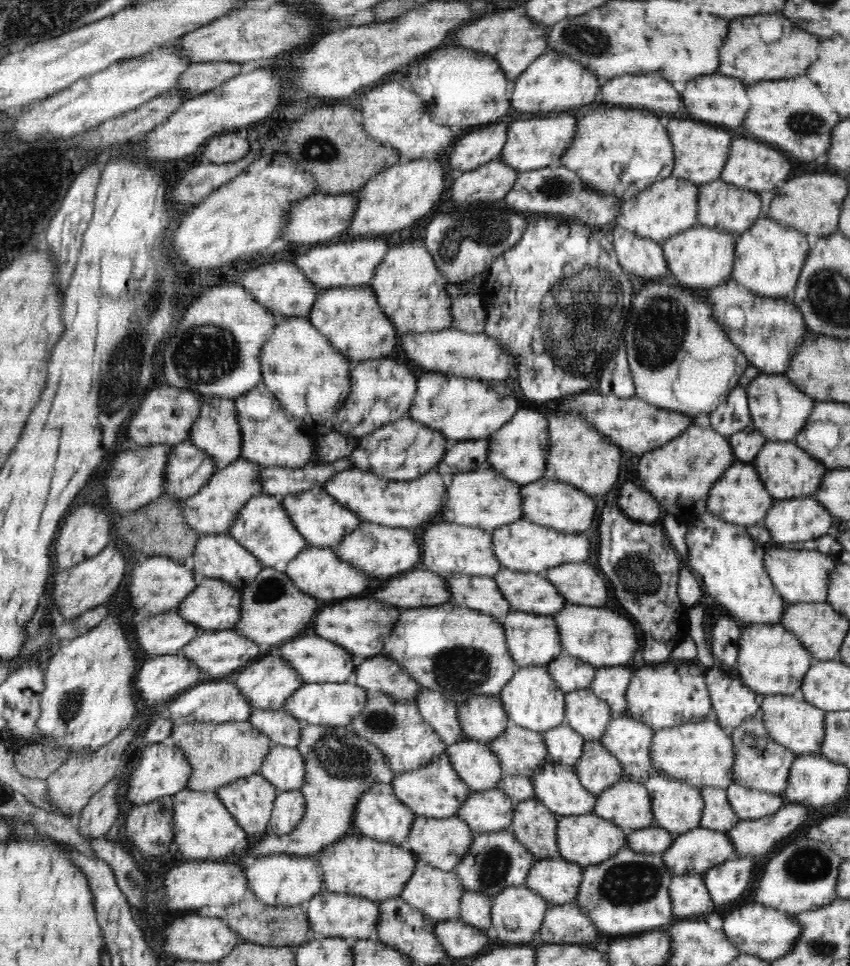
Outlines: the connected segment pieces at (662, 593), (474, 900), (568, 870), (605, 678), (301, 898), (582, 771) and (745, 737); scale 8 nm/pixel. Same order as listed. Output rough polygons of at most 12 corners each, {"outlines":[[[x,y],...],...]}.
{"outlines":[[[600,512],[596,562],[640,626],[645,664],[686,635],[660,523]],[[465,891],[460,919],[494,941],[492,901],[482,892]],[[535,859],[524,885],[549,906],[576,900],[581,865]],[[626,666],[595,670],[590,689],[608,704],[612,719],[627,716]],[[272,854],[243,867],[248,896],[305,906],[323,892],[316,856]],[[600,740],[585,741],[574,769],[596,796],[626,780],[620,761]],[[761,711],[732,731],[736,785],[788,788],[796,755],[776,744]]]}

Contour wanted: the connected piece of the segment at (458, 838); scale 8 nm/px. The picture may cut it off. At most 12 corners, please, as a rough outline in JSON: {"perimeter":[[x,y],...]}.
{"perimeter":[[457,816],[416,817],[406,847],[450,872],[475,835]]}

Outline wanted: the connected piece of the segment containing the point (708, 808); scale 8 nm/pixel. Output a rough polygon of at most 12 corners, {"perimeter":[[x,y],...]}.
{"perimeter":[[702,787],[701,828],[727,834],[740,821],[726,789]]}

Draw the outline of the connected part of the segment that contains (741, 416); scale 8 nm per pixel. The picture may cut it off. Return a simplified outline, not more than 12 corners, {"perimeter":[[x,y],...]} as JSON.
{"perimeter":[[731,389],[705,424],[726,438],[752,425],[747,390]]}

